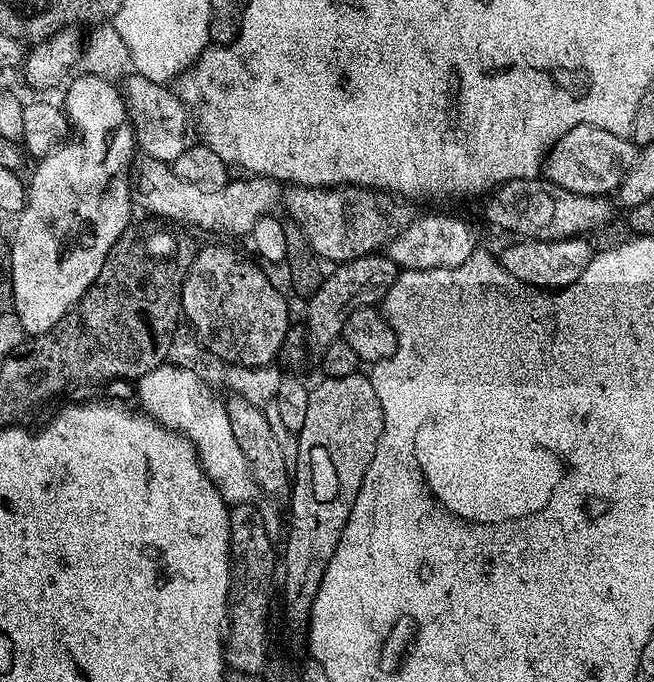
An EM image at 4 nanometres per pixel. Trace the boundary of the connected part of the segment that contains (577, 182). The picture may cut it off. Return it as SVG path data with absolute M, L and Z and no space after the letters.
M583 124L574 126L574 130L565 134L551 149L542 172L550 183L562 186L574 194L608 196L619 189L637 155L637 145L627 135L593 124Z

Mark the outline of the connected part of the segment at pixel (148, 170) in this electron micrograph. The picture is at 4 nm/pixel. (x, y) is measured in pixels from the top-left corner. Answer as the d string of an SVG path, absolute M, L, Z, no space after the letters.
M141 155L133 159L130 167L130 187L132 190L132 202L137 209L145 208L152 216L161 216L164 220L177 220L180 224L197 224L200 228L206 228L208 231L233 232L236 236L247 237L252 231L254 222L259 216L265 215L268 208L276 200L277 185L267 178L244 178L248 180L229 179L222 190L198 190L198 186L190 186L174 174L171 163L166 160L159 160L153 156Z

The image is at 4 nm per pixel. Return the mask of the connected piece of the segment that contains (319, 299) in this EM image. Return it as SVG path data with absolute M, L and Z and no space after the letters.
M384 254L363 256L357 260L345 260L337 263L333 268L336 269L325 275L316 293L307 297L306 300L308 304L307 351L312 354L323 352L326 346L330 346L330 342L341 339L346 318L354 314L354 310L379 305L388 287L394 283L398 275L395 262L389 260Z

